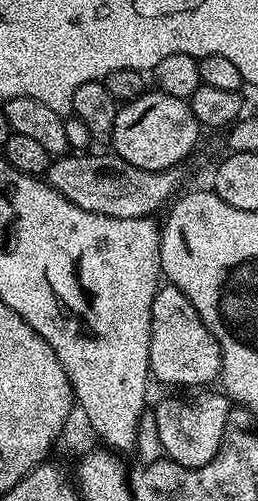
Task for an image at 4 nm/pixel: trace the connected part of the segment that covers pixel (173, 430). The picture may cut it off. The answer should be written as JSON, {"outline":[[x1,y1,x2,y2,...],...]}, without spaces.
{"outline":[[201,389,196,393,173,393,170,399,161,399,152,408,158,426,164,454,184,467,202,467,219,453,223,433,227,429,227,417,231,410,228,395,217,389]]}

